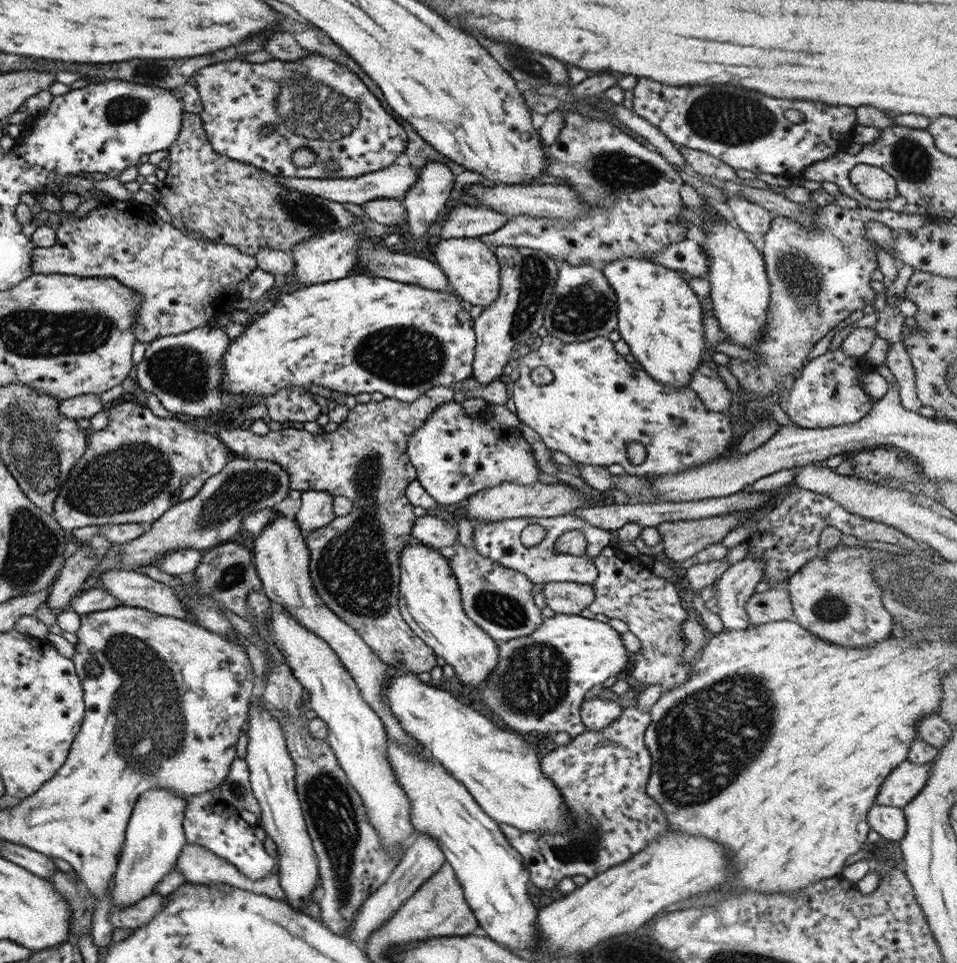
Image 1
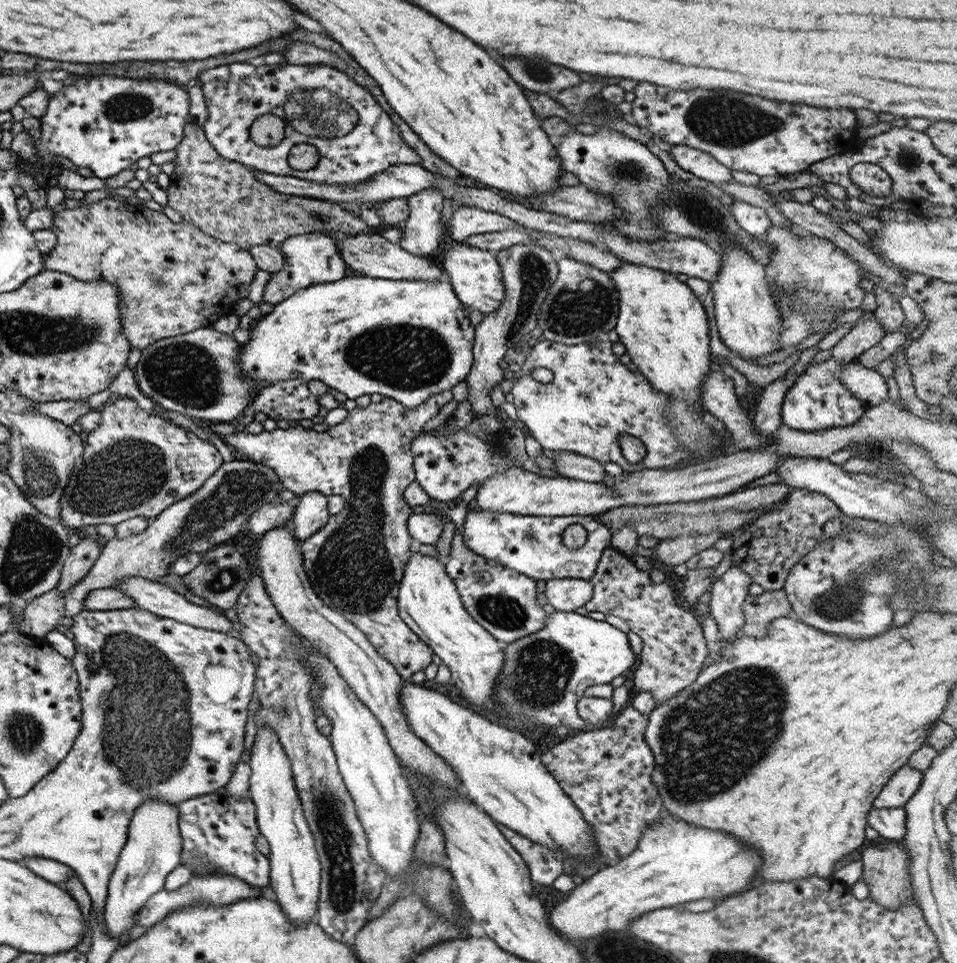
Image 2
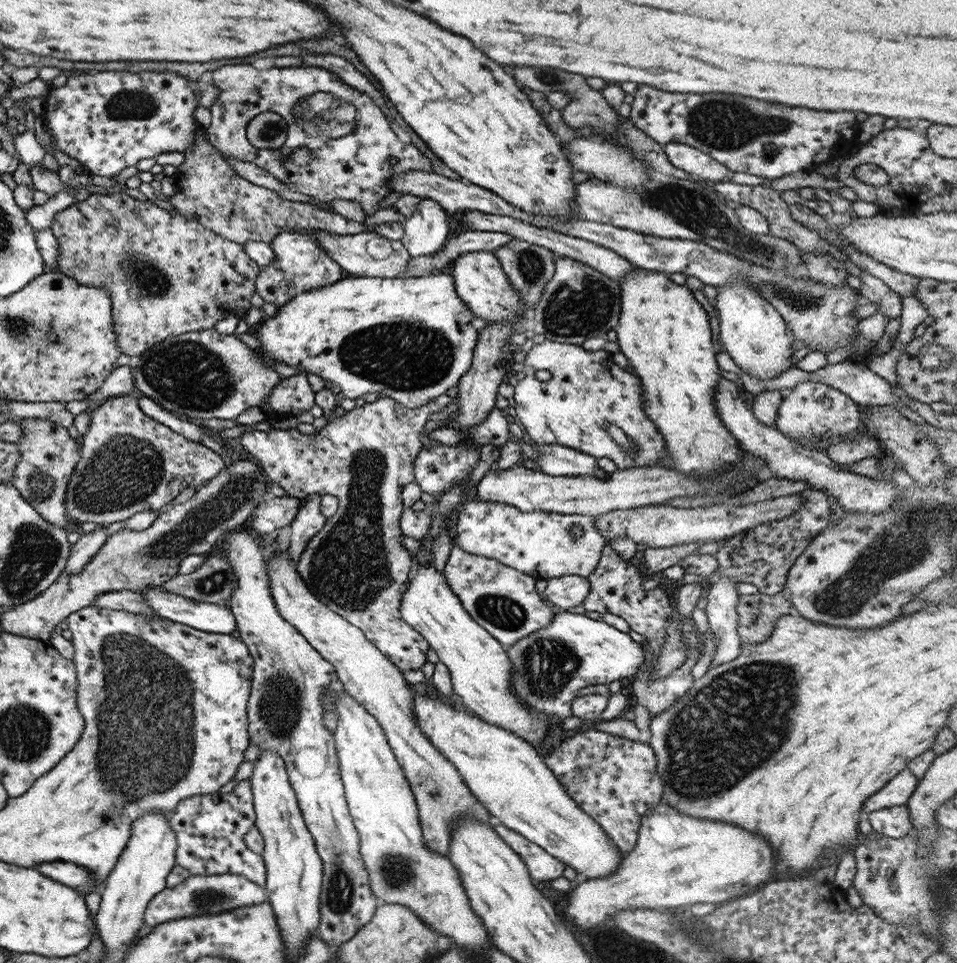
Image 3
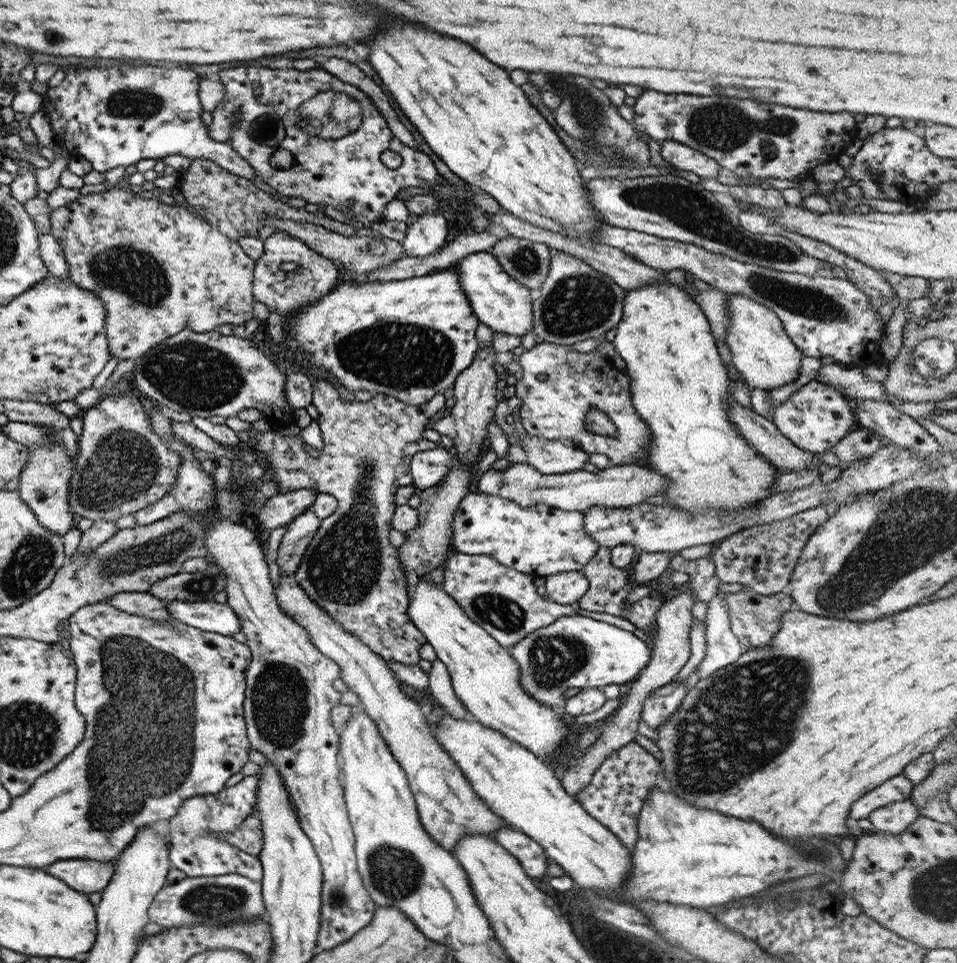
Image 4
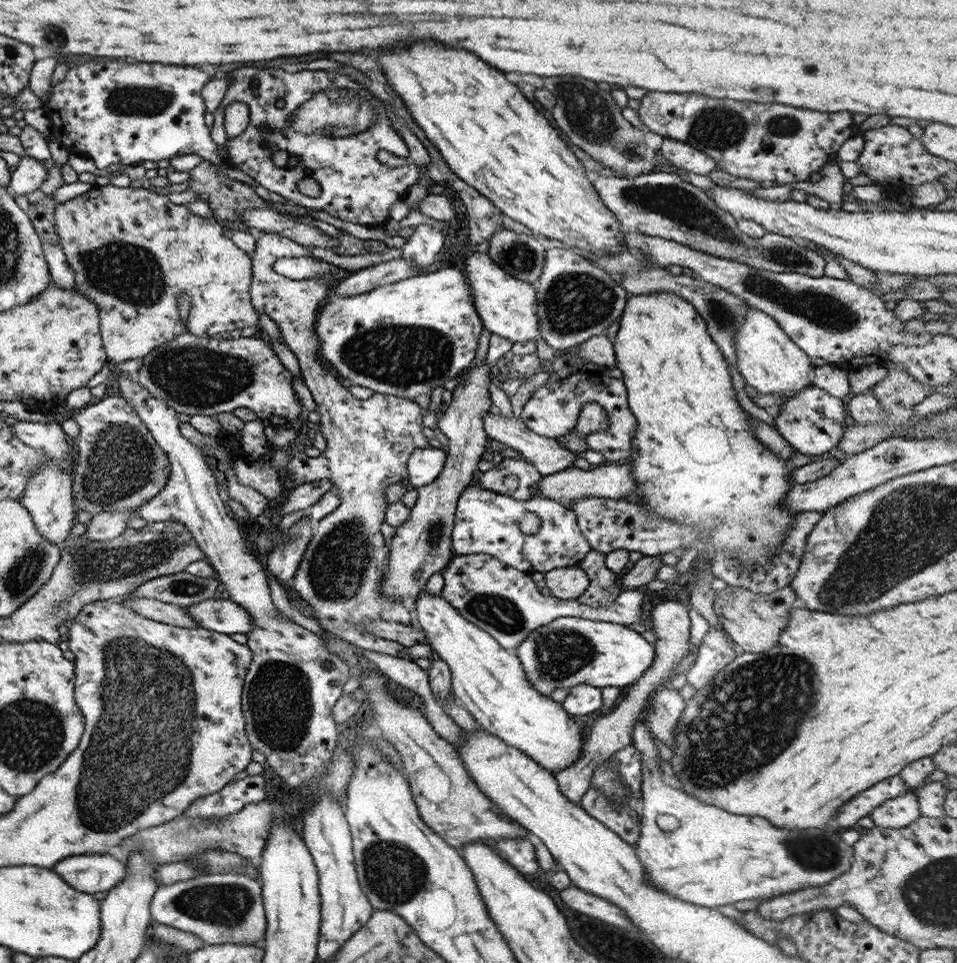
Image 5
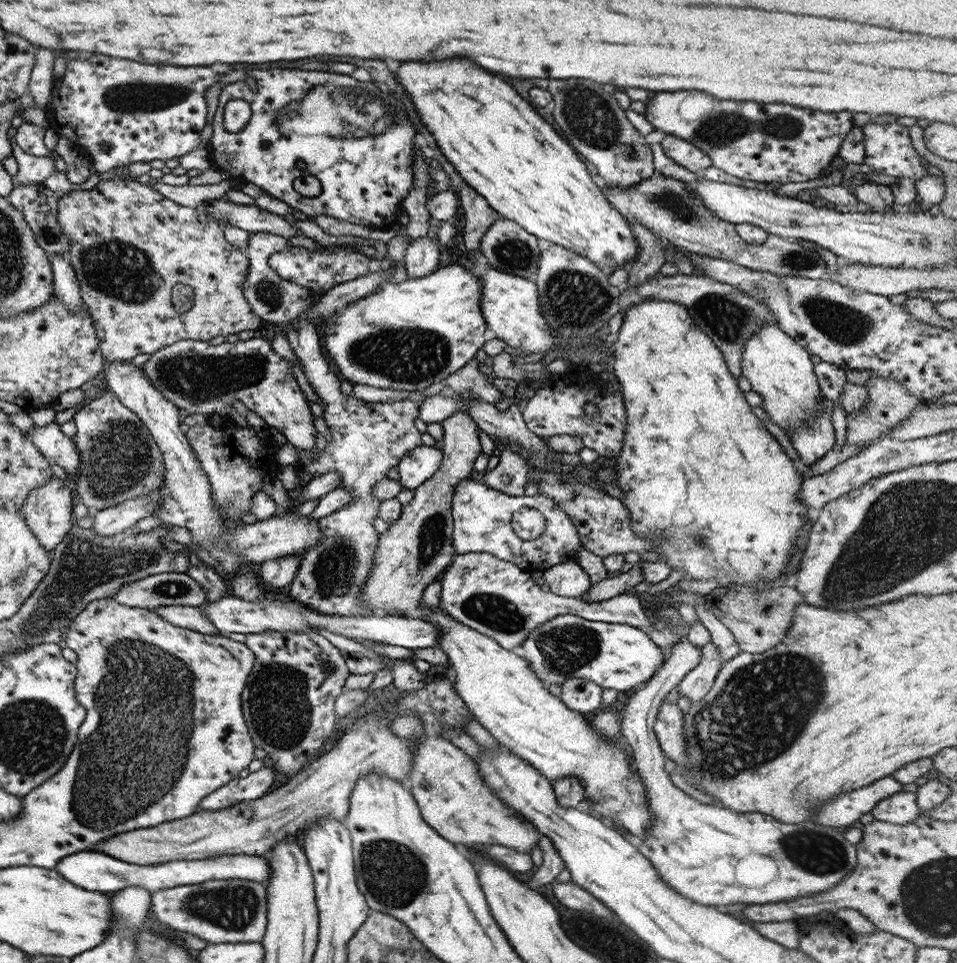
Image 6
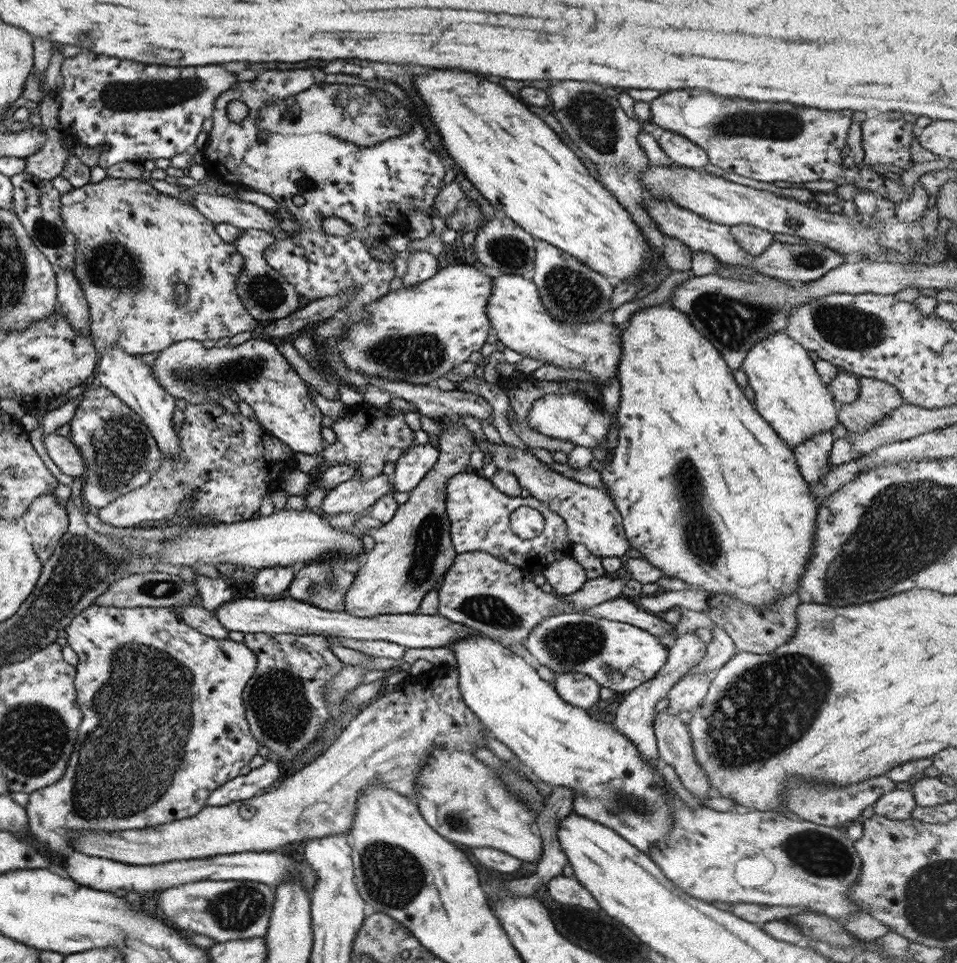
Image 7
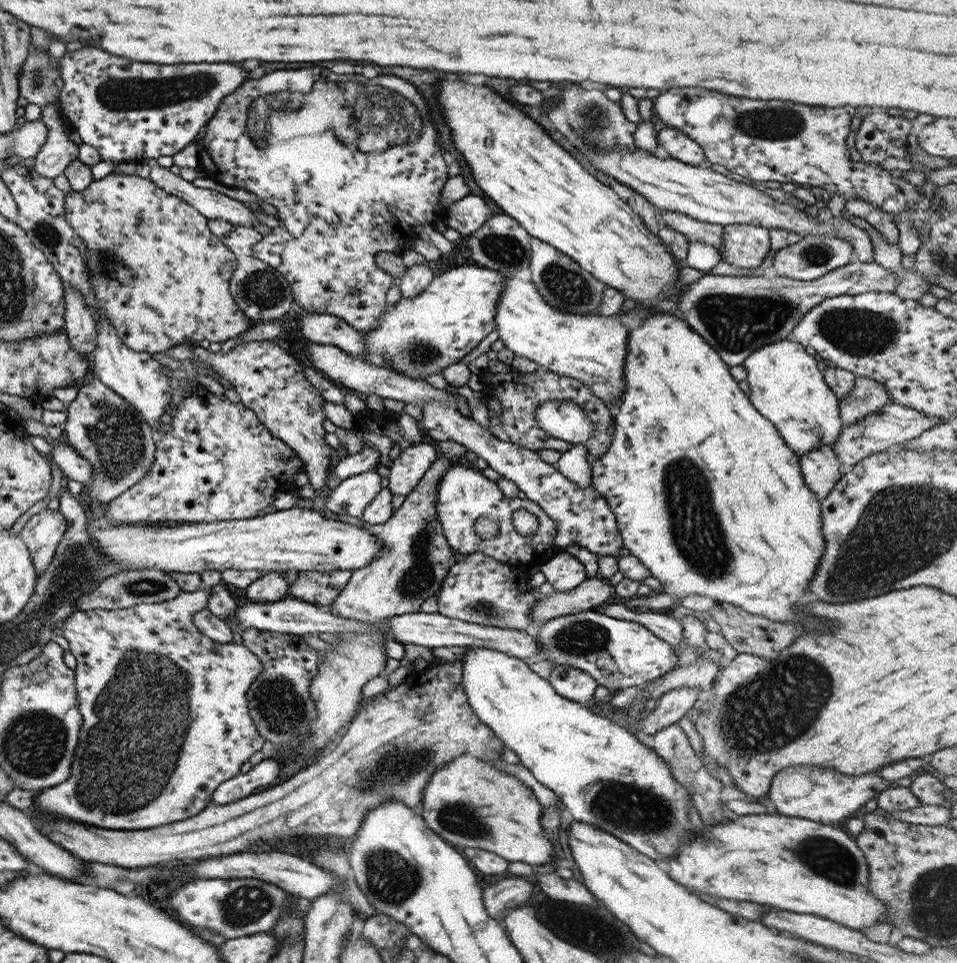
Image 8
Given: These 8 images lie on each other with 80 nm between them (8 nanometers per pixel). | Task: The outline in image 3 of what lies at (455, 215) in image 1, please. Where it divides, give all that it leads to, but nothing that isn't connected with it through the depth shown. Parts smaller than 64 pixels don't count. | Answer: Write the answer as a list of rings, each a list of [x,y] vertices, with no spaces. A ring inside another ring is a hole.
[[[465,211],[460,216],[460,220],[463,222],[466,231],[502,232],[510,234],[513,239],[519,239],[520,241],[525,241],[526,244],[534,244],[535,246],[546,248],[550,250],[554,256],[565,256],[569,257],[571,260],[586,264],[593,268],[593,270],[608,276],[610,280],[618,284],[621,284],[621,280],[623,280],[626,274],[642,270],[637,266],[633,266],[630,262],[621,258],[621,256],[617,256],[615,252],[604,246],[593,244],[593,242],[583,240],[582,238],[567,236],[560,232],[553,232],[547,228],[537,228],[515,218],[511,218],[510,216],[497,216],[477,211]]]

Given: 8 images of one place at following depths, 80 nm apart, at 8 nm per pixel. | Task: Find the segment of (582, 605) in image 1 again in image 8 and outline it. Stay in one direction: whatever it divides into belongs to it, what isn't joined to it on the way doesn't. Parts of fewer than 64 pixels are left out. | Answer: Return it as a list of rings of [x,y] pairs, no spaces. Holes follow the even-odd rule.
[[[563,550],[538,566],[538,572],[543,574],[546,582],[557,592],[572,590],[586,579],[586,572],[581,563]]]

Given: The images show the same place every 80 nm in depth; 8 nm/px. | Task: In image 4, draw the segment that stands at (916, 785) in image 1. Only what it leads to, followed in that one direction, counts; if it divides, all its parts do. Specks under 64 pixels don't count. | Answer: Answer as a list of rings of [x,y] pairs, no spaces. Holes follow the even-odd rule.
[[[901,773],[893,776],[873,790],[861,796],[851,805],[848,818],[867,818],[867,815],[876,808],[883,807],[893,802],[910,799],[912,784]]]

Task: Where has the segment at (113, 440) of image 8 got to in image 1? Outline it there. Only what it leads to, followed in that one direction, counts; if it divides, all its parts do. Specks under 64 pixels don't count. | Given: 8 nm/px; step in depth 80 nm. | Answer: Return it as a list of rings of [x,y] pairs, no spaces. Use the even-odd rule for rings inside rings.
[[[115,402],[105,410],[107,425],[103,430],[88,432],[84,453],[67,472],[64,491],[52,502],[51,515],[68,532],[73,528],[93,525],[150,524],[161,513],[197,494],[201,485],[217,474],[230,459],[230,450],[219,440],[200,430],[187,428],[176,419],[153,416],[138,402]]]

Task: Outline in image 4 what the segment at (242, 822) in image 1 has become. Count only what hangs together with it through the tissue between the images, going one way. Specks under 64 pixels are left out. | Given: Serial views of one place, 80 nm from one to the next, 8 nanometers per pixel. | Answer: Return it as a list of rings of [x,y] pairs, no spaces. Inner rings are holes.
[[[255,776],[243,777],[230,788],[223,788],[213,795],[202,795],[181,802],[177,812],[169,820],[168,852],[170,871],[167,876],[167,884],[179,881],[183,876],[219,876],[239,875],[260,882],[262,879],[262,866],[258,856],[243,853],[236,846],[230,845],[225,840],[211,839],[209,835],[235,831],[241,821],[254,812],[255,800],[257,800],[257,779]]]

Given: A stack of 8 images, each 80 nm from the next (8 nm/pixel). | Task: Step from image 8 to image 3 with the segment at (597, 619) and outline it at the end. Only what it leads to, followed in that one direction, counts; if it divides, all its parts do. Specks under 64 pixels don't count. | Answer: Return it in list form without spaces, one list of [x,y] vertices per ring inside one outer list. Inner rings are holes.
[[[559,611],[554,614],[547,626],[505,647],[505,651],[511,663],[509,683],[513,696],[516,696],[527,708],[543,714],[544,718],[558,718],[560,721],[566,716],[572,716],[570,706],[576,699],[575,692],[579,688],[633,677],[645,656],[643,643],[635,643],[627,633],[607,625],[604,621],[591,619],[583,614],[569,613],[569,611]]]

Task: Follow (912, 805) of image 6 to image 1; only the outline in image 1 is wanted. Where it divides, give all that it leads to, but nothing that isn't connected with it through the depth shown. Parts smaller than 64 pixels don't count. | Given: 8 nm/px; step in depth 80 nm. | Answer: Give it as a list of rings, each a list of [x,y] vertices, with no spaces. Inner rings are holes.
[[[874,804],[866,814],[868,828],[876,832],[880,841],[899,842],[906,832],[902,808]]]

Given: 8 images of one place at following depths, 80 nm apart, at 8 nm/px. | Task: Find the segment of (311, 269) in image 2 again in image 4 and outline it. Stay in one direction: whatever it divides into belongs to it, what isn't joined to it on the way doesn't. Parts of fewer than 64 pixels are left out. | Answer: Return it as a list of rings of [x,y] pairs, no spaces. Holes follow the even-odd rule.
[[[283,231],[271,233],[263,241],[262,247],[260,259],[254,261],[251,294],[253,300],[264,304],[269,312],[275,311],[282,316],[285,329],[285,320],[289,316],[301,312],[301,308],[307,308],[307,303],[313,303],[331,292],[337,284],[338,269],[333,267],[332,261],[313,252],[313,249],[306,247],[301,240]],[[284,262],[294,262],[296,269],[291,272],[281,270],[280,264]]]

